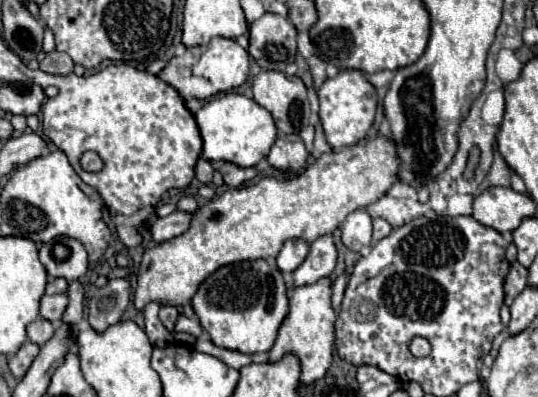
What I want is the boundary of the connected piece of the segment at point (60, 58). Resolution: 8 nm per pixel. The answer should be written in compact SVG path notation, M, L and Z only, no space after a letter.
M54 50L54 52L46 54L46 58L40 62L40 68L50 74L70 74L74 68L74 62L66 52Z

